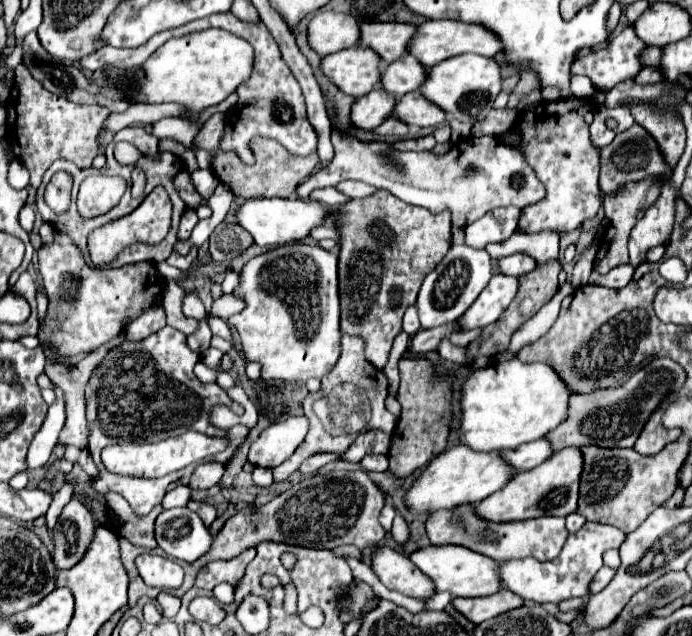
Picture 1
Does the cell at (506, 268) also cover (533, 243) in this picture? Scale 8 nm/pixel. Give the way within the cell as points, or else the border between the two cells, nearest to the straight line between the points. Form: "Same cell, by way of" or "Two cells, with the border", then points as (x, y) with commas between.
Two cells, with the border (498, 261), (498, 259), (501, 259), (503, 256), (513, 255), (517, 252), (524, 252), (529, 253), (529, 256), (535, 258), (539, 266)

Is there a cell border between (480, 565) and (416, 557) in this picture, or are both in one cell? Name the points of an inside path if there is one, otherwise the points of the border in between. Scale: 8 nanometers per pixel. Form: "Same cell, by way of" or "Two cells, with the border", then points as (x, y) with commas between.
Same cell, by way of (448, 558)

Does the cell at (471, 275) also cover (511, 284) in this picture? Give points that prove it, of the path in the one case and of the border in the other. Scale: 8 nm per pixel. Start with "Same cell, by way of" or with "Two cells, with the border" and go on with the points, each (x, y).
Two cells, with the border (454, 323), (477, 300), (479, 294), (481, 294), (492, 278), (492, 275)

